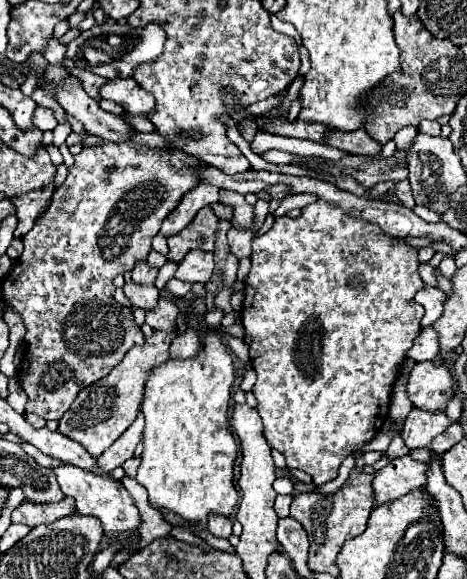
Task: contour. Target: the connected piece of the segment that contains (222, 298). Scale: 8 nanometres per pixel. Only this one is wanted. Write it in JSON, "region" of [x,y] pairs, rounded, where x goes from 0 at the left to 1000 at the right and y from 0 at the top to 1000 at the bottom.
{"region":[[[480,497],[471,501],[458,516],[458,525],[463,530],[471,532],[480,542],[486,542],[499,535],[493,525],[493,515],[499,503],[495,499]]]}

